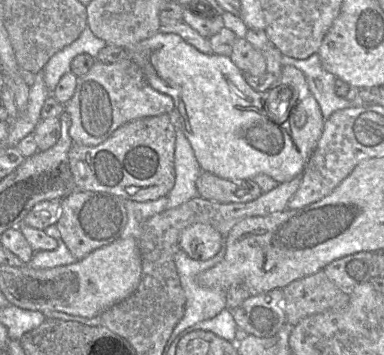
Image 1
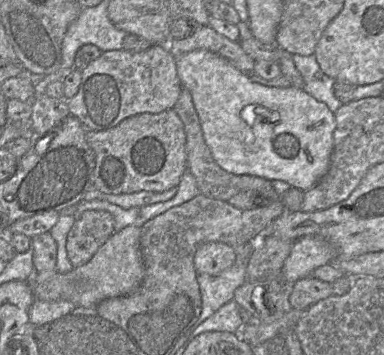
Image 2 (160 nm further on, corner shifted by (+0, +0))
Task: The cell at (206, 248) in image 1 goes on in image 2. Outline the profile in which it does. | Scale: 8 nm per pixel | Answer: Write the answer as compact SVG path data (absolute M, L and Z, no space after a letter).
M223 242L200 244L194 254L197 273L216 275L230 268L236 260L236 249Z

